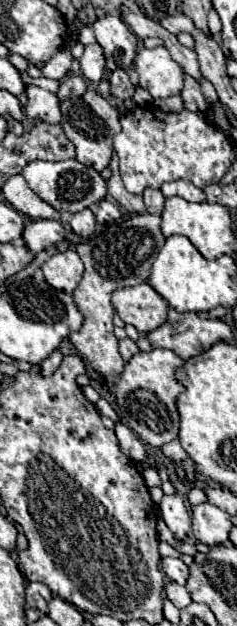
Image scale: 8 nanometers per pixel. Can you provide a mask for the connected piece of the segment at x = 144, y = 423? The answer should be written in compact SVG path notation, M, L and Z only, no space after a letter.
M153 348L151 352L135 354L127 364L123 374L119 376L115 388L115 400L119 406L121 422L139 434L151 446L163 446L177 438L179 432L179 414L177 414L177 396L183 386L177 382L175 372L185 364L173 350Z

